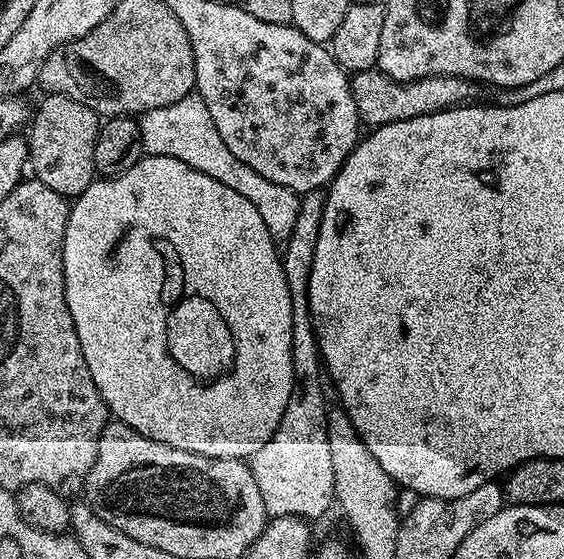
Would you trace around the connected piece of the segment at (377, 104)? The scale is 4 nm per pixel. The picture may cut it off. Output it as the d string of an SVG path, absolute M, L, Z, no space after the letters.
M376 69L356 72L352 76L351 82L355 105L359 109L359 117L362 124L369 129L391 125L395 121L407 121L411 117L439 113L452 107L472 104L476 100L473 98L479 91L478 84L474 83L472 79L463 77L432 75L410 83L400 83Z

